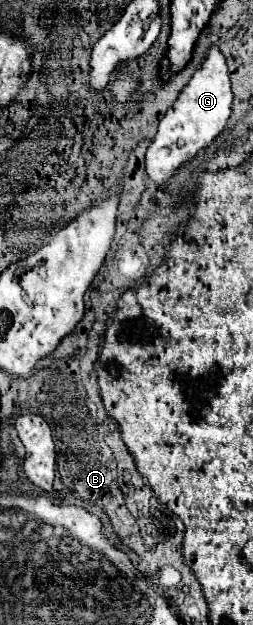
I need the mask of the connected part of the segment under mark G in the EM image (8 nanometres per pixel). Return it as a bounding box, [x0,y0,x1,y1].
[146,46,232,184]

